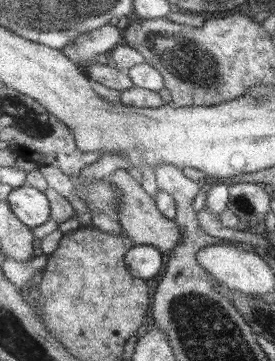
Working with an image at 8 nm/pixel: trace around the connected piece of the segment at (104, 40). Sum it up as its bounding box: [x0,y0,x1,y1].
[63,25,125,68]

